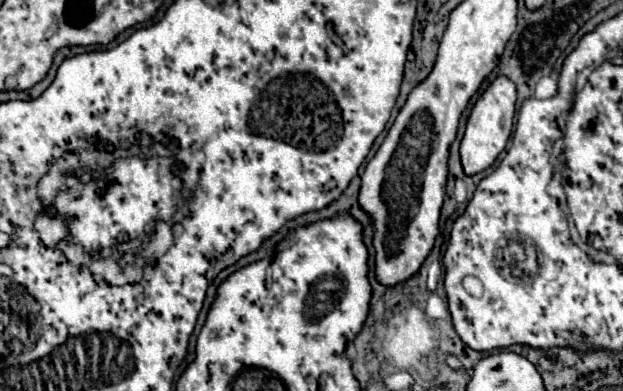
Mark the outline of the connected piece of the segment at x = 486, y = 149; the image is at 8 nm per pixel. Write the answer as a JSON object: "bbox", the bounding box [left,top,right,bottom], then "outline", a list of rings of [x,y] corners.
{"bbox":[460,76,516,176],"outline":[[[498,76],[482,94],[482,98],[474,104],[472,114],[466,124],[466,132],[460,144],[460,156],[462,156],[462,166],[466,176],[474,176],[494,164],[498,154],[506,148],[506,142],[512,132],[514,124],[514,104],[516,104],[516,86],[504,78]]]}

